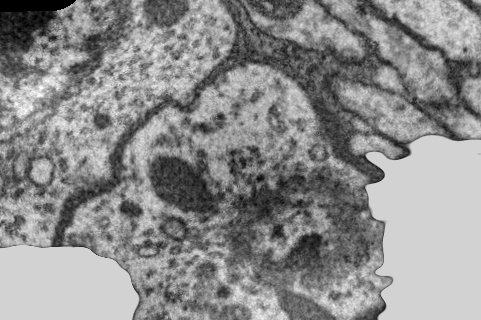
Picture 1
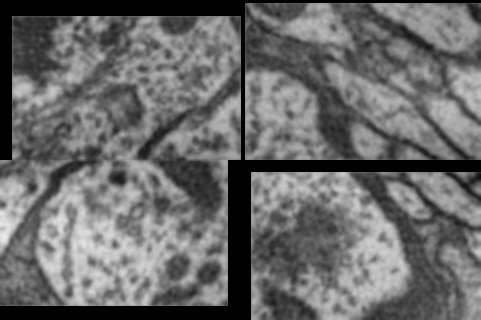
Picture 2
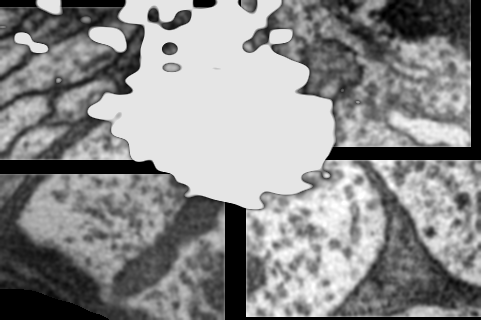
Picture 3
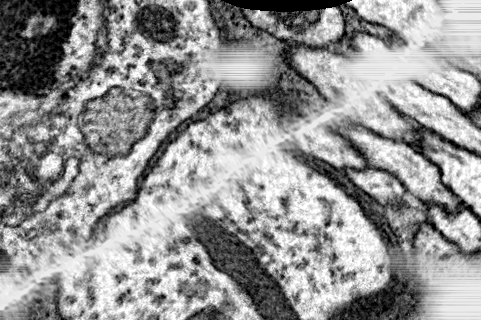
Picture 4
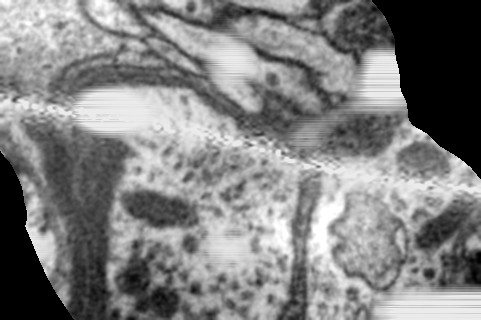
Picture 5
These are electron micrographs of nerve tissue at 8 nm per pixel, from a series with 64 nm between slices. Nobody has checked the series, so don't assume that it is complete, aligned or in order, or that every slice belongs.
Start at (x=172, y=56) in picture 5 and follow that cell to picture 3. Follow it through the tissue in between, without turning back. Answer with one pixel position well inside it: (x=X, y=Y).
(x=28, y=147)

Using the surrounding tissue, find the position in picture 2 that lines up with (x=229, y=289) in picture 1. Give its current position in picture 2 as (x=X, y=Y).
(x=197, y=288)

